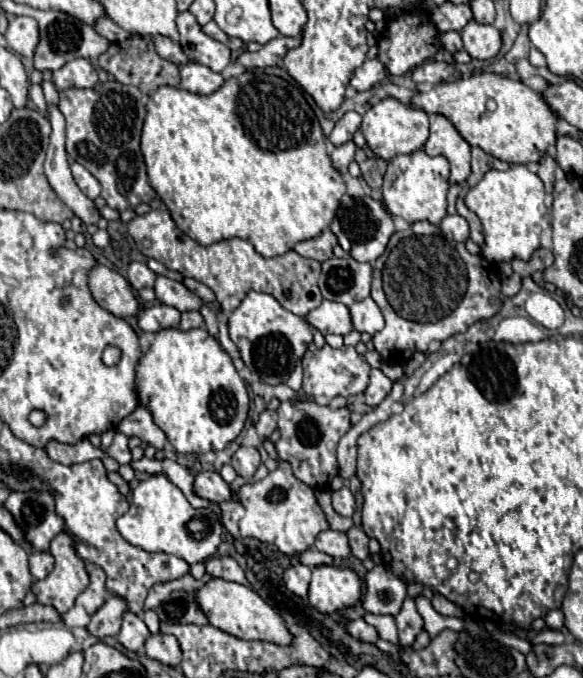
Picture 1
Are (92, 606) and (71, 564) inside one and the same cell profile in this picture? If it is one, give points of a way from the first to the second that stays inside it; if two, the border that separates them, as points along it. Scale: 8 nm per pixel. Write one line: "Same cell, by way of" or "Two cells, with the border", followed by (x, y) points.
Two cells, with the border (76, 604), (77, 597), (89, 586), (90, 583), (88, 571), (86, 570), (87, 565)

